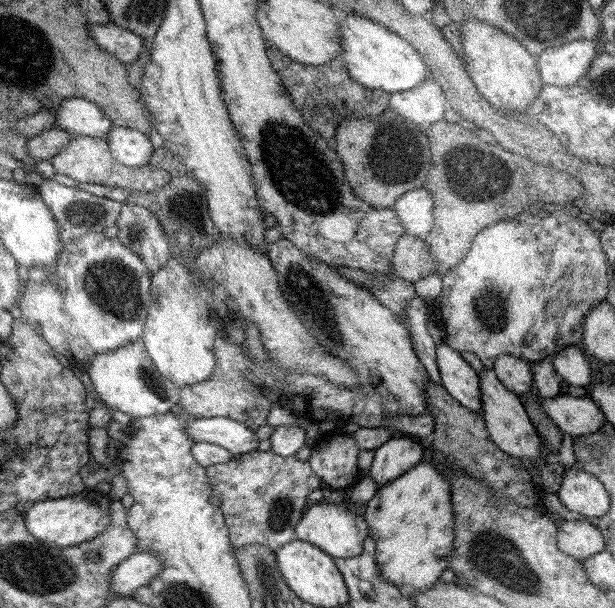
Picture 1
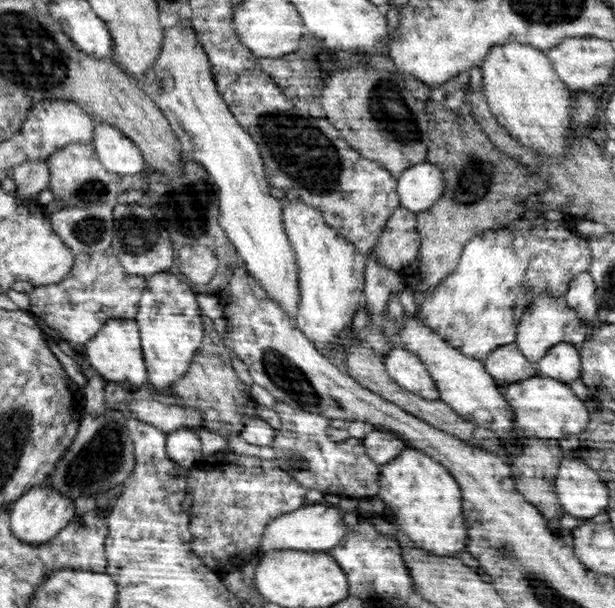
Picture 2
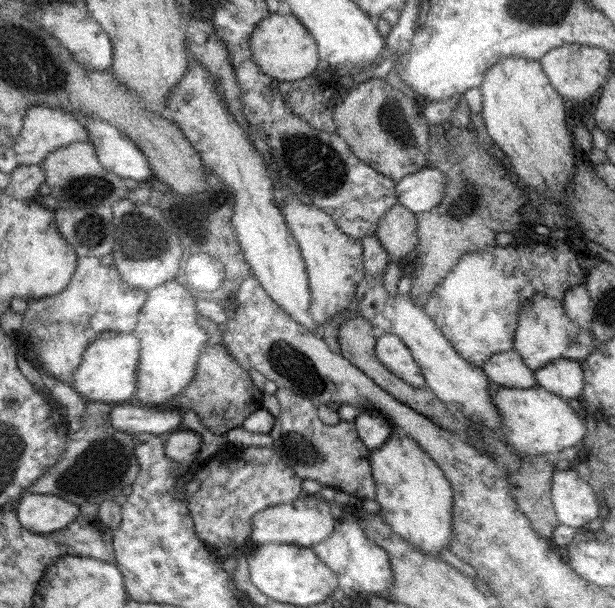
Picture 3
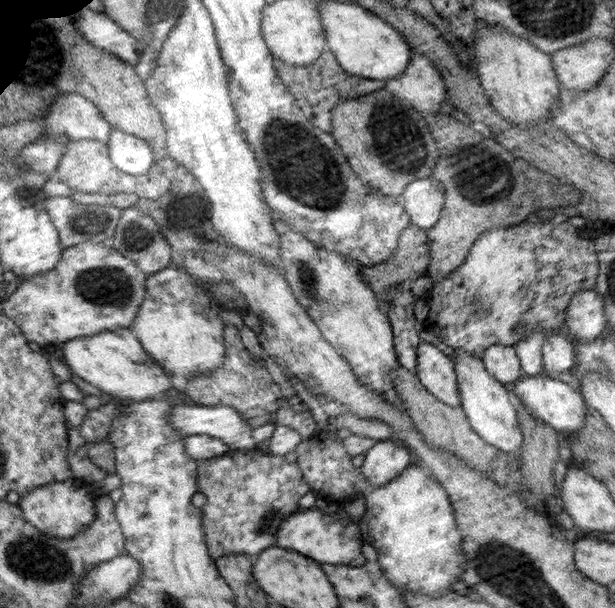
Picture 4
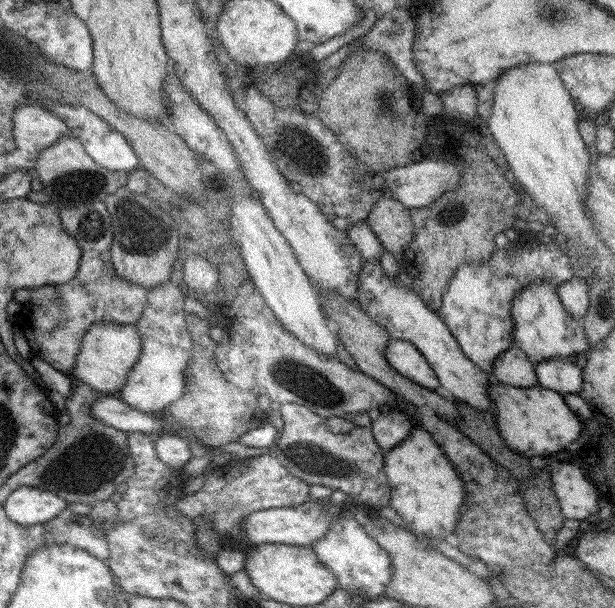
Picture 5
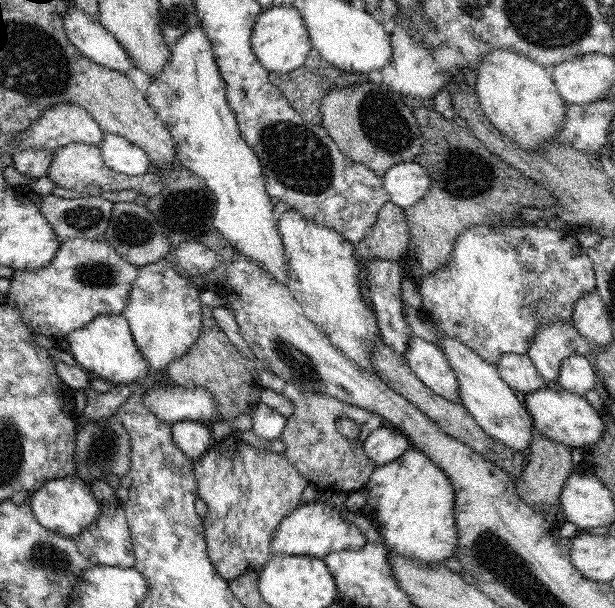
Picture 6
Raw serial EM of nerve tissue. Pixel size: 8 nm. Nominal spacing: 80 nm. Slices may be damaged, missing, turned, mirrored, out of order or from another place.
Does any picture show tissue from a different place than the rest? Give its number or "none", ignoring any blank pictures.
none

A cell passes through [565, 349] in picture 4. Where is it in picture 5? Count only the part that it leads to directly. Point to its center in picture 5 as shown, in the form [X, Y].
[564, 375]

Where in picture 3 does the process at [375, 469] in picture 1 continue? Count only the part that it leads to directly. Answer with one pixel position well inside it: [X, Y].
[372, 428]

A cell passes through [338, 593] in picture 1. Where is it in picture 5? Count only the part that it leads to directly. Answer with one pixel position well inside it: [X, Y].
[292, 575]

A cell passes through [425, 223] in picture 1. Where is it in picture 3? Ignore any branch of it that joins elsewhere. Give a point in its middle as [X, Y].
[422, 191]

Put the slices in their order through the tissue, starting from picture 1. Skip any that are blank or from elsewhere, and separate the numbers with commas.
1, 4, 6, 2, 3, 5

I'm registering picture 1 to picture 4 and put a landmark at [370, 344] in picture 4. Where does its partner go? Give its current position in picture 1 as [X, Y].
[380, 341]

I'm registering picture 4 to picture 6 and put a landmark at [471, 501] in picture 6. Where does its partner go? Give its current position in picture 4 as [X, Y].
[470, 512]

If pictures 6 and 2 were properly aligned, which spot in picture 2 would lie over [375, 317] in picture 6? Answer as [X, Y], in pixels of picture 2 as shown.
[367, 333]

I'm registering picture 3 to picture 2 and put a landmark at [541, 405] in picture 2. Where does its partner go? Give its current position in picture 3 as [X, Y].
[544, 416]

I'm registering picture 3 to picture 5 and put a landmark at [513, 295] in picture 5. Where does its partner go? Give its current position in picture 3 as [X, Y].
[513, 296]

